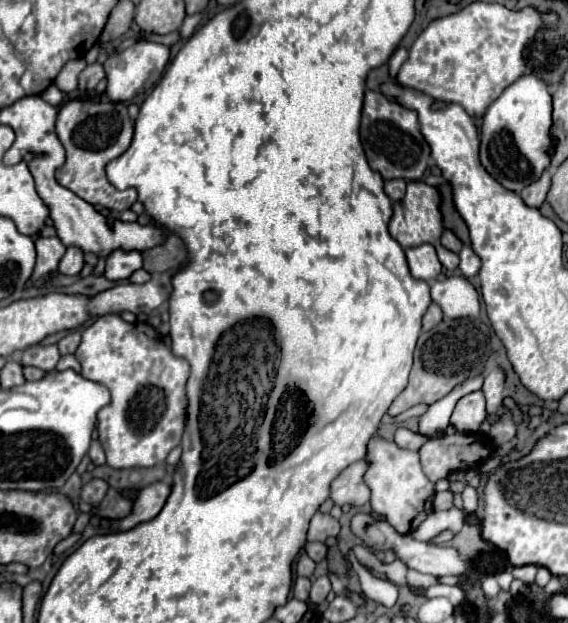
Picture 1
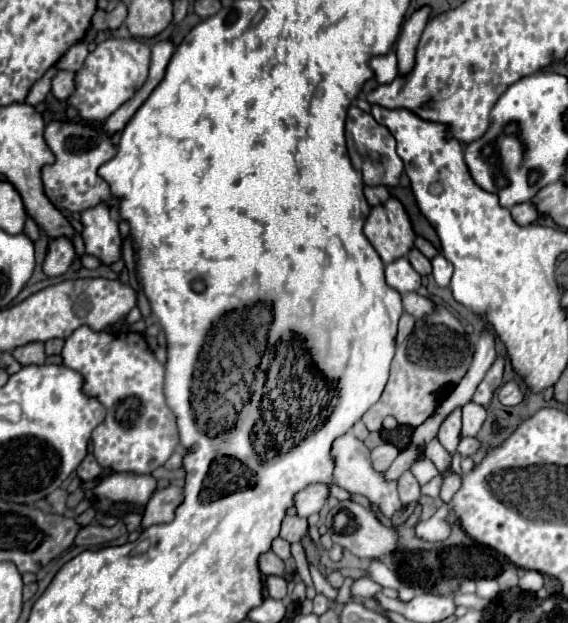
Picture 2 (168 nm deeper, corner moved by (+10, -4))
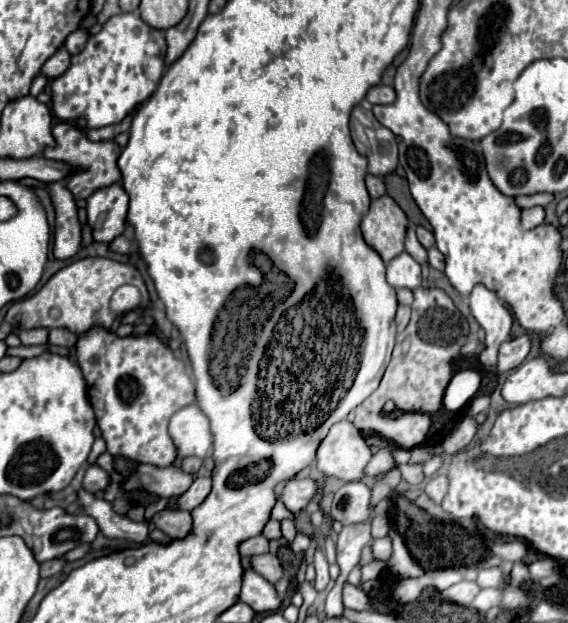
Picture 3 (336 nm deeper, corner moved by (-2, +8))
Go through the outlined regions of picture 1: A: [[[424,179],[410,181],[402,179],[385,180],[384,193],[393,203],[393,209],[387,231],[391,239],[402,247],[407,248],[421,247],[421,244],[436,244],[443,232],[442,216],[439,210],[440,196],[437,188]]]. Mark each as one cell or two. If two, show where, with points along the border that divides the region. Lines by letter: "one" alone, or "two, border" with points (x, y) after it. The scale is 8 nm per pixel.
A: two, border (407, 182), (404, 194), (400, 199), (392, 202)

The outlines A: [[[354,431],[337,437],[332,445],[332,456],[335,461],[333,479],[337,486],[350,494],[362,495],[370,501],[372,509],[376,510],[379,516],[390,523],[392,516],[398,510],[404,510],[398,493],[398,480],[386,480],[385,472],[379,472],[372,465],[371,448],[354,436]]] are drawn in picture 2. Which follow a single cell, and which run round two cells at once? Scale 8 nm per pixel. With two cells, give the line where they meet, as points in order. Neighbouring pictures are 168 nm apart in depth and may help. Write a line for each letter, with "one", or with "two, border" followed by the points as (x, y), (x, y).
A: one

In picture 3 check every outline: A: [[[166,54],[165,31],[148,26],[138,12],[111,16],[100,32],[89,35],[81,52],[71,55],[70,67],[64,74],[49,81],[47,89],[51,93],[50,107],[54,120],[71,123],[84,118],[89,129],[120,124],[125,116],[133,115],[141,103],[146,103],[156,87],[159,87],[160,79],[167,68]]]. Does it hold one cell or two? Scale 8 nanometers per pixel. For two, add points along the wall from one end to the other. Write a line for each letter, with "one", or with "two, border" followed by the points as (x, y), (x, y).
A: one

